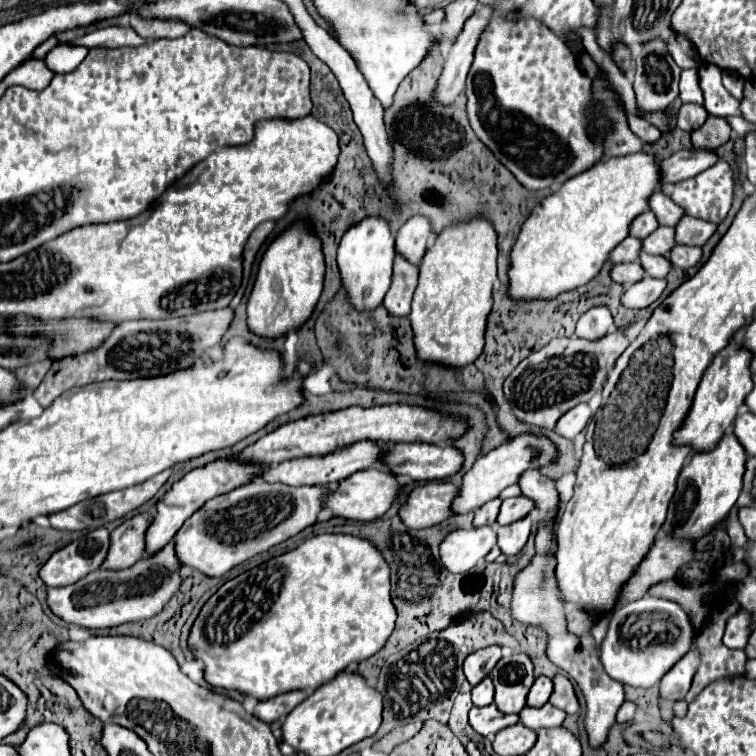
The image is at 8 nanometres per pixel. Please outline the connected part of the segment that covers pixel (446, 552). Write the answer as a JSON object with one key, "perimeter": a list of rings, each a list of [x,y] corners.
{"perimeter":[[[469,528],[469,530],[453,530],[439,544],[441,564],[451,574],[461,574],[473,566],[477,566],[489,550],[497,544],[495,528]]]}

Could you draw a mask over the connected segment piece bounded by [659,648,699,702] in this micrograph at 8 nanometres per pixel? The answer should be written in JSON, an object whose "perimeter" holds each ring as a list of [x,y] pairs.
{"perimeter":[[[693,648],[689,650],[687,656],[683,656],[683,660],[679,660],[679,664],[675,664],[675,668],[671,668],[671,672],[667,672],[667,676],[663,676],[659,684],[659,696],[671,702],[683,700],[691,686],[697,666],[699,666],[699,656]]]}

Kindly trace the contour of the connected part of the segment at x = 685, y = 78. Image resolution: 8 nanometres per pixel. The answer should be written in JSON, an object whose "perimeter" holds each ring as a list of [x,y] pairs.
{"perimeter":[[[683,70],[683,72],[681,72],[679,90],[681,90],[681,100],[683,100],[683,102],[703,104],[703,94],[701,94],[701,88],[699,88],[697,70]]]}

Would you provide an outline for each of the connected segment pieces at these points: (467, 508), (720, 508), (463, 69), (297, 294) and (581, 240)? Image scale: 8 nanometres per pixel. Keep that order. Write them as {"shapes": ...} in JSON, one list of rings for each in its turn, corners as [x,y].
{"shapes":[[[[523,434],[523,436],[513,438],[511,442],[501,444],[499,448],[491,450],[487,456],[477,458],[475,464],[471,466],[471,470],[465,472],[463,482],[459,486],[459,496],[455,496],[455,500],[451,504],[451,512],[453,514],[467,514],[467,512],[473,512],[473,510],[481,508],[489,500],[497,498],[503,488],[507,488],[511,484],[517,484],[521,472],[525,472],[529,468],[541,468],[541,466],[553,462],[555,456],[557,456],[555,446],[543,436]]],[[[725,434],[713,452],[693,454],[679,474],[677,492],[669,504],[661,532],[687,542],[697,542],[699,538],[711,534],[727,518],[729,510],[739,498],[745,458],[747,454],[733,434]]],[[[479,6],[479,10],[467,20],[465,28],[461,30],[457,42],[451,46],[443,72],[437,80],[435,90],[431,92],[431,100],[439,106],[449,106],[455,98],[455,94],[463,92],[465,88],[465,78],[469,72],[469,66],[473,62],[473,52],[477,46],[477,40],[487,26],[493,10],[489,6]]],[[[305,220],[295,222],[291,228],[281,232],[263,254],[263,260],[259,264],[259,274],[247,302],[247,328],[261,338],[279,338],[279,336],[287,336],[291,330],[299,330],[311,318],[319,302],[323,290],[323,276],[325,276],[325,264],[317,236],[311,232],[311,226]]],[[[635,152],[631,156],[607,158],[599,164],[593,164],[591,170],[573,176],[563,184],[563,188],[551,196],[547,196],[539,206],[533,208],[531,216],[525,220],[519,240],[511,252],[511,298],[515,300],[533,300],[533,298],[555,298],[561,292],[575,290],[587,284],[591,278],[599,274],[603,264],[607,262],[611,250],[629,236],[631,220],[645,210],[649,210],[649,198],[655,188],[661,184],[661,172],[657,158],[647,152]]]]}

